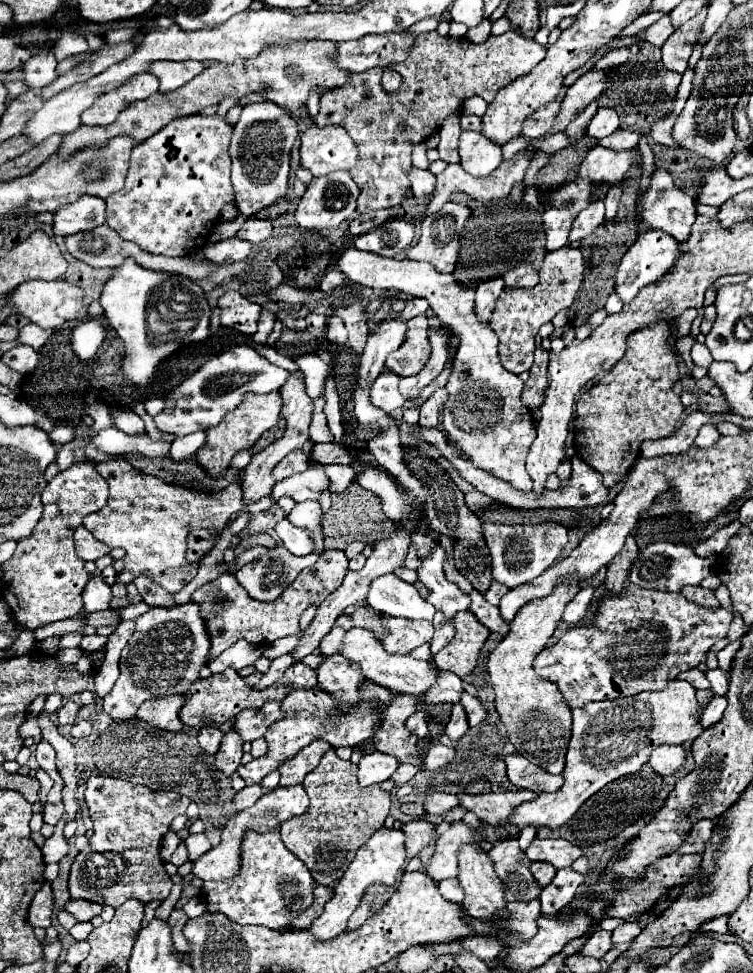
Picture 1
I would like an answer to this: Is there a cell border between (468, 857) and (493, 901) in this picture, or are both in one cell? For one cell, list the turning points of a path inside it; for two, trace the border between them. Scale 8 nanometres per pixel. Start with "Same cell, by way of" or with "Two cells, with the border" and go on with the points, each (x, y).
Same cell, by way of (483, 879)

